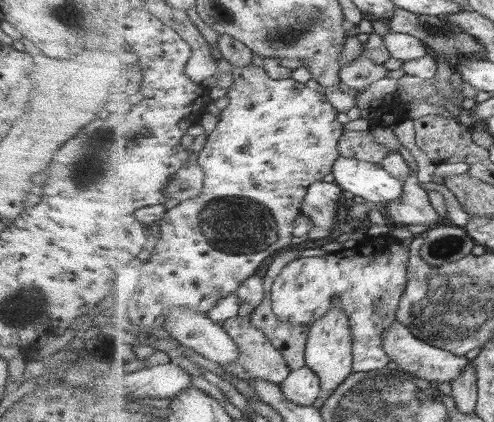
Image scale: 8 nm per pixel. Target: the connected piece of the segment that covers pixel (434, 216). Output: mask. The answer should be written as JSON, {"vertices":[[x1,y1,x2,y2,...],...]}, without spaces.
{"vertices":[[416,172,409,175,404,183,404,191,400,199,391,201,385,205,388,216,392,218,394,225,413,226,439,226,446,224,446,217,441,216,431,204,429,191,419,186]]}

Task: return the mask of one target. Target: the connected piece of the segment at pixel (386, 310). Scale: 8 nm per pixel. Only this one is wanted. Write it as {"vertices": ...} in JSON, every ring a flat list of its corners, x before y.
{"vertices":[[373,232,359,236,357,245,350,249,342,248,340,252,323,256,299,257,298,260,287,264,276,276,272,285,272,308,278,319,283,322,311,327,334,306,342,306,343,310,347,310,354,338,354,372,376,372,391,362,390,355,384,348,383,333,390,328,391,321,395,320,401,297,408,285,407,265,410,258,410,247,403,246,401,240,396,240,391,234,377,237]]}

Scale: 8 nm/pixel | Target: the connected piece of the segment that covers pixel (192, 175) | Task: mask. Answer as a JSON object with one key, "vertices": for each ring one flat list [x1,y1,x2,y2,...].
{"vertices":[[196,164,183,165,167,183,166,193,183,203,199,196,205,188,205,169]]}

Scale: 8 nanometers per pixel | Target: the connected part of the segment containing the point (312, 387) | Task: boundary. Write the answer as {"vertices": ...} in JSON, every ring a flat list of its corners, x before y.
{"vertices":[[308,366,292,369,289,377,280,383,284,397,299,406,311,406,322,392,320,378]]}

